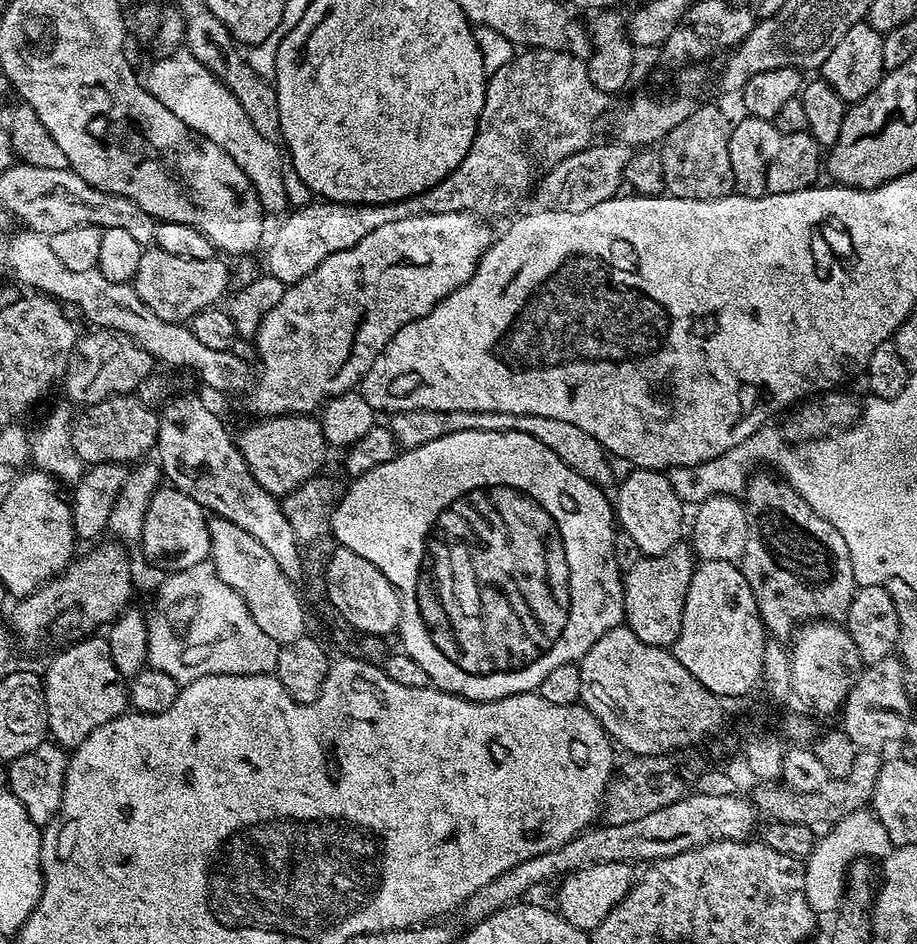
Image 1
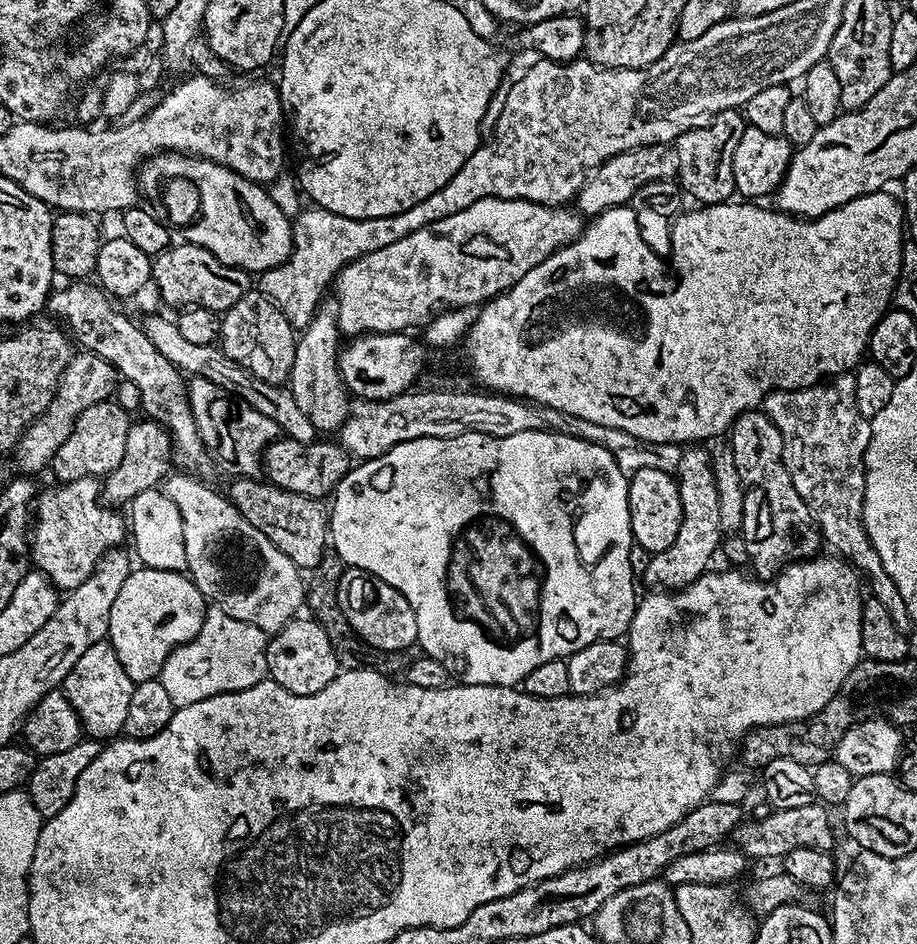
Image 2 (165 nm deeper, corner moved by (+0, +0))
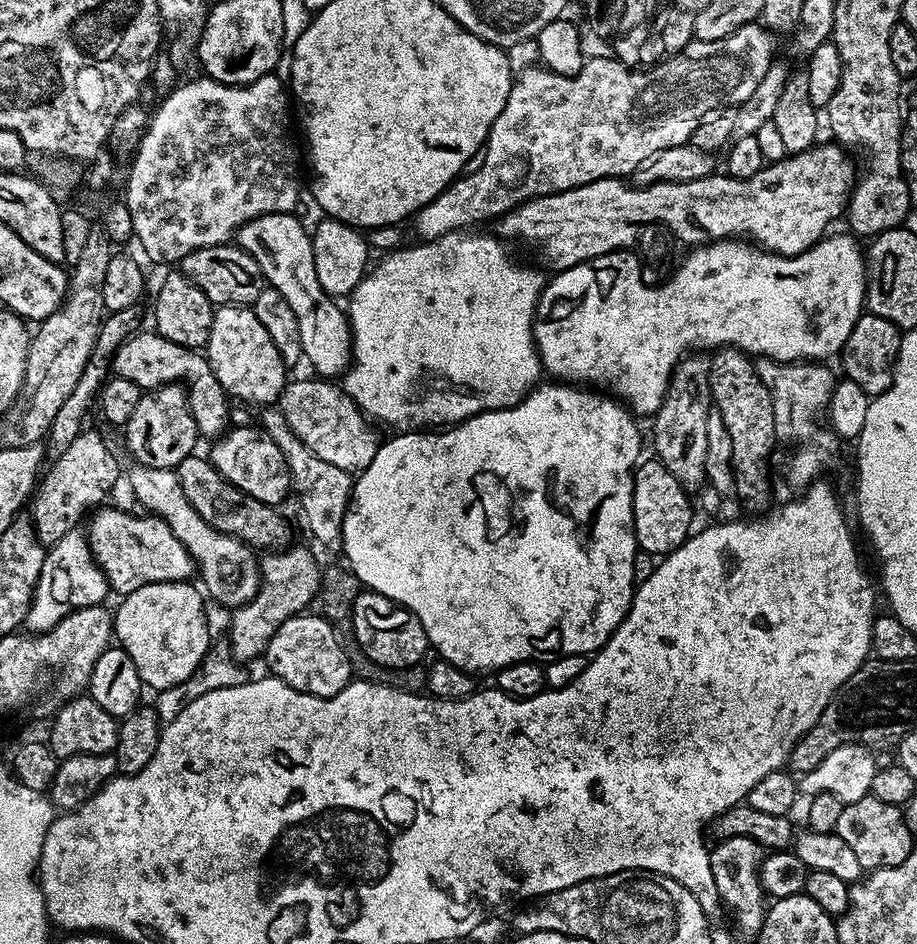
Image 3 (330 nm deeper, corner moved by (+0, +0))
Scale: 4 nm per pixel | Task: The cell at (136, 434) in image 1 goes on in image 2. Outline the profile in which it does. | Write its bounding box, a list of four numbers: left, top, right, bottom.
[50,398,130,481]

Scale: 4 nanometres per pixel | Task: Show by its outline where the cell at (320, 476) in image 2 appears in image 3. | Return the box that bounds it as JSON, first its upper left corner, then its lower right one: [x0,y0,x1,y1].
[210,427,290,506]

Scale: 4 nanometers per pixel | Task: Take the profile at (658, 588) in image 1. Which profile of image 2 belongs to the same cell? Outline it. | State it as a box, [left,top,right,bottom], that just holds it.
[642,446,722,590]

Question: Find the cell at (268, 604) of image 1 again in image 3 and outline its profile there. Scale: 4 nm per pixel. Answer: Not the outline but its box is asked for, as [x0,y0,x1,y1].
[126,463,260,610]

